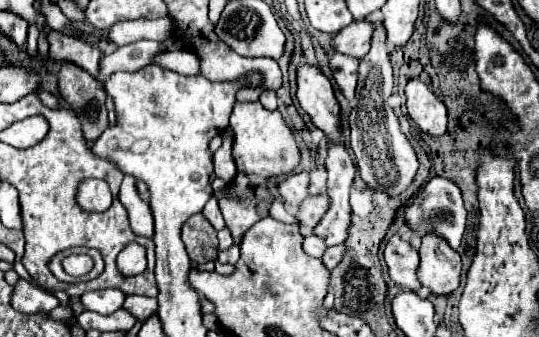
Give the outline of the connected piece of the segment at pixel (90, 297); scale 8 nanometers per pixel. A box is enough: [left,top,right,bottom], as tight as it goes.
[80,289,126,315]

